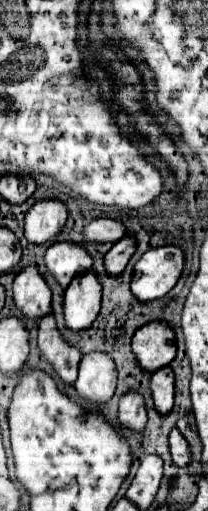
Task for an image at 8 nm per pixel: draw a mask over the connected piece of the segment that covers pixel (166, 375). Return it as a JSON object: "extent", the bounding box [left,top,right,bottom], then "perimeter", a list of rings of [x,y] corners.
{"extent":[152,366,174,414],"perimeter":[[[164,366],[152,374],[152,398],[160,414],[168,414],[174,406],[174,372]]]}

